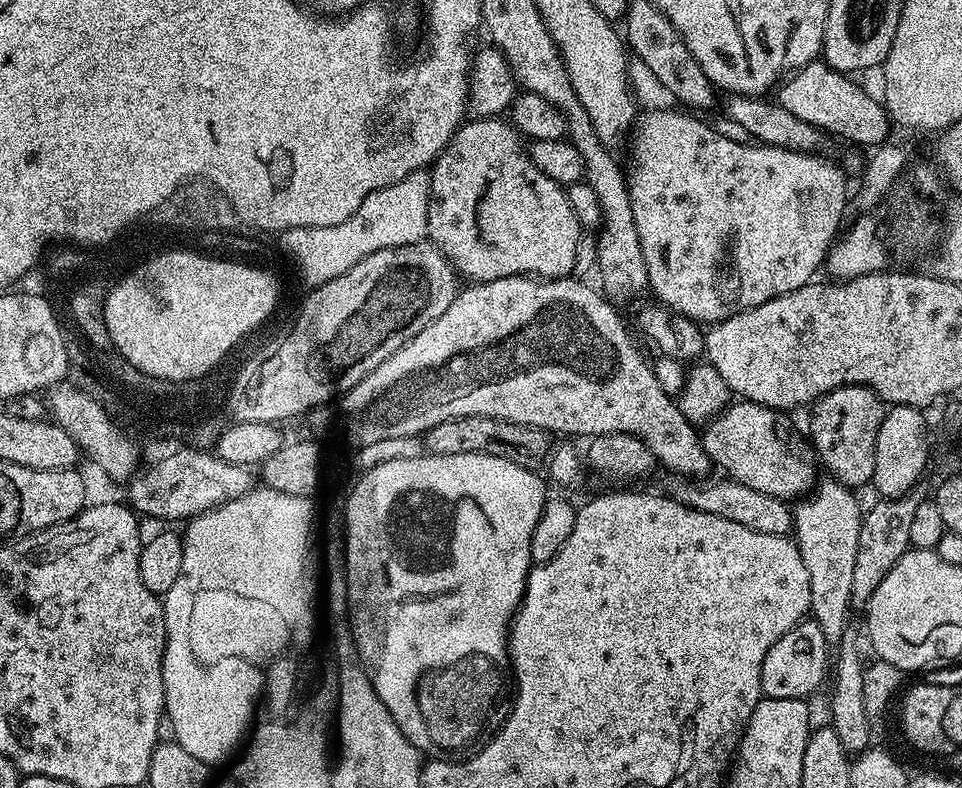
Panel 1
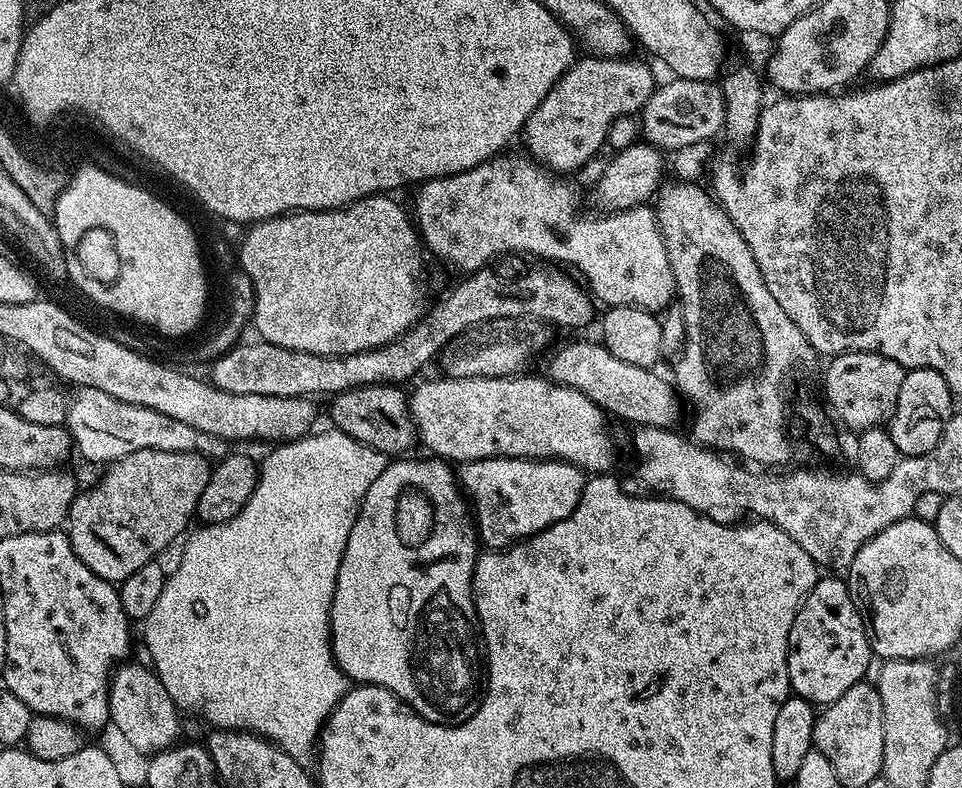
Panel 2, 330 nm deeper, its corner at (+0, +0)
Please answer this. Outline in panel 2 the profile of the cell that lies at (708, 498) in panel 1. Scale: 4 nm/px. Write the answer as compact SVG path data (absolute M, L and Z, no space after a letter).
M517 374L515 376L449 376L441 375L441 380L424 380L416 389L410 392L410 407L412 409L412 421L416 423L418 440L421 445L429 448L433 457L445 462L467 462L469 460L481 460L482 458L494 458L495 456L509 456L510 458L522 458L523 460L565 460L567 464L576 464L588 474L608 474L613 471L616 464L616 444L608 433L609 421L606 414L586 394L582 394L577 388L571 388L565 384L555 384L553 380L540 376L528 376L529 374Z

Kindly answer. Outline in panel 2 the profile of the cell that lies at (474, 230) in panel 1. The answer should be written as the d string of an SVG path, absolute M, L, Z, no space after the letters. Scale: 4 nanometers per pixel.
M585 55L577 59L564 71L562 78L548 94L538 102L534 114L530 114L528 123L525 124L522 140L528 143L527 155L533 160L544 165L545 168L556 174L572 174L575 168L580 168L596 151L605 147L610 122L619 116L636 116L650 98L650 94L657 88L658 79L652 73L648 64L633 58L613 58L610 56Z

